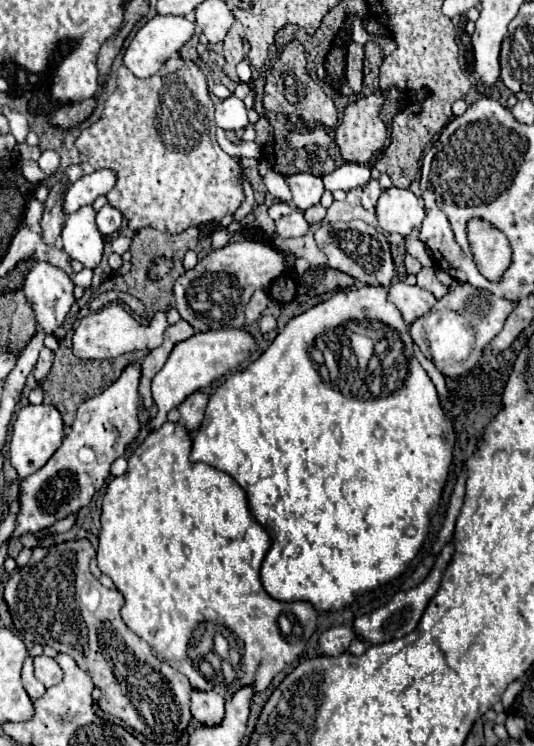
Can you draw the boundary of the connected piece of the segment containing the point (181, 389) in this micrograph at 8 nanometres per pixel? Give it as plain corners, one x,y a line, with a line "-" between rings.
220,328
220,330
210,330
210,332
198,332
192,338
176,344
164,368
152,378
152,400
158,412
154,416
154,422
150,424
150,430
164,424
166,414
172,408
180,406
186,396
210,386
210,382
222,378
228,370
240,366
240,362
248,358
254,352
254,348
256,348
254,338
242,328

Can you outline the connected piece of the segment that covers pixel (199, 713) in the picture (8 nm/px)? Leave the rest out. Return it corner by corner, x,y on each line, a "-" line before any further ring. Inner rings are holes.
192,690
190,712
200,724
206,724
206,726
220,724
224,718
224,698
216,692

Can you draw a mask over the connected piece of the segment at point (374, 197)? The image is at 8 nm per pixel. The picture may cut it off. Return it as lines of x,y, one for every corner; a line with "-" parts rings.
370,180
362,190
364,190
364,192
362,192
362,206
364,206
366,210
372,210
372,208
376,206
380,194
382,194
378,180

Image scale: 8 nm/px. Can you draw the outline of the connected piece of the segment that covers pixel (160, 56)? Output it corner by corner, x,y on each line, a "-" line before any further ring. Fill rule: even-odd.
154,16
148,20
132,38
130,46
124,54
124,66
136,76
136,78
148,78
160,70
160,66
178,52
194,34
194,24
186,20
184,16

